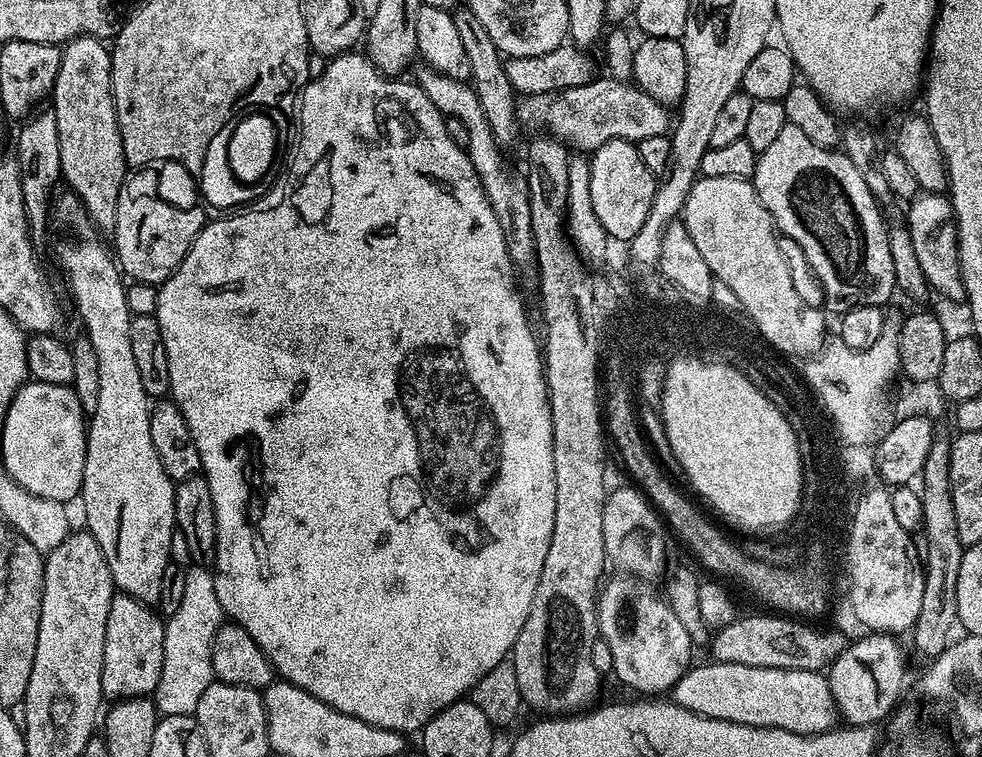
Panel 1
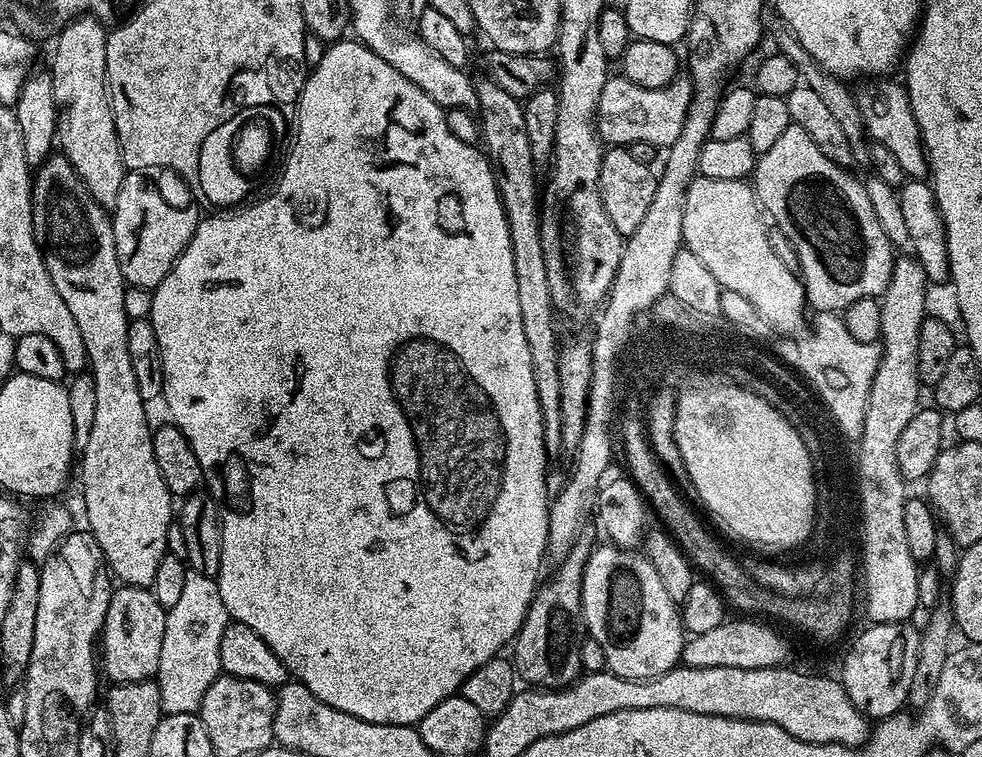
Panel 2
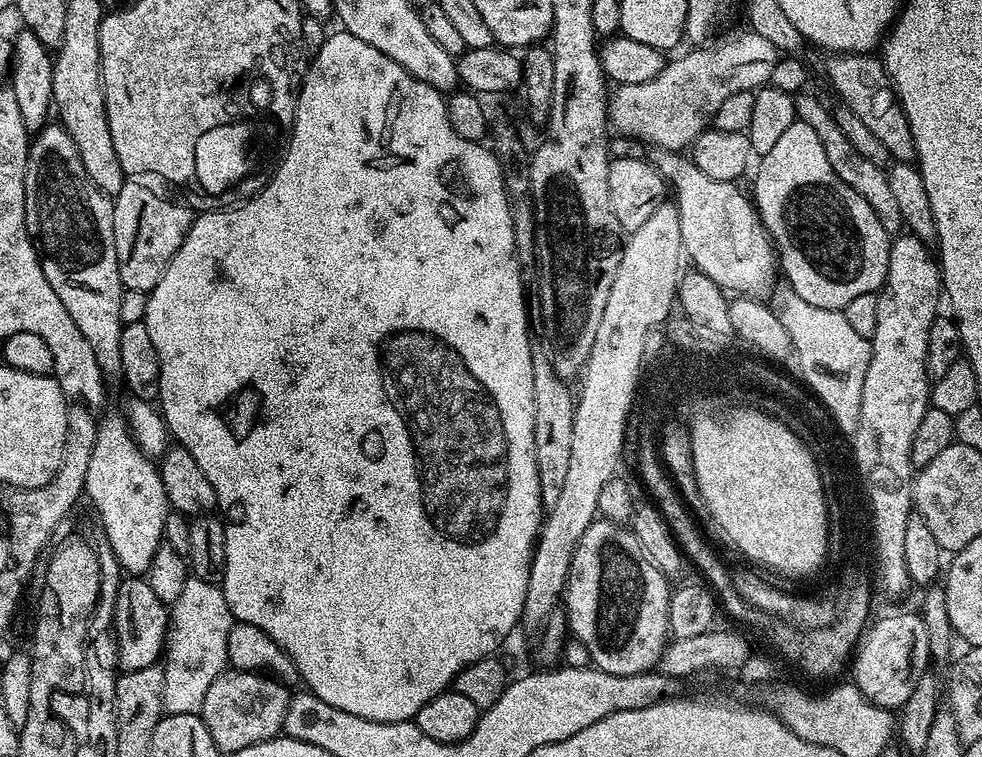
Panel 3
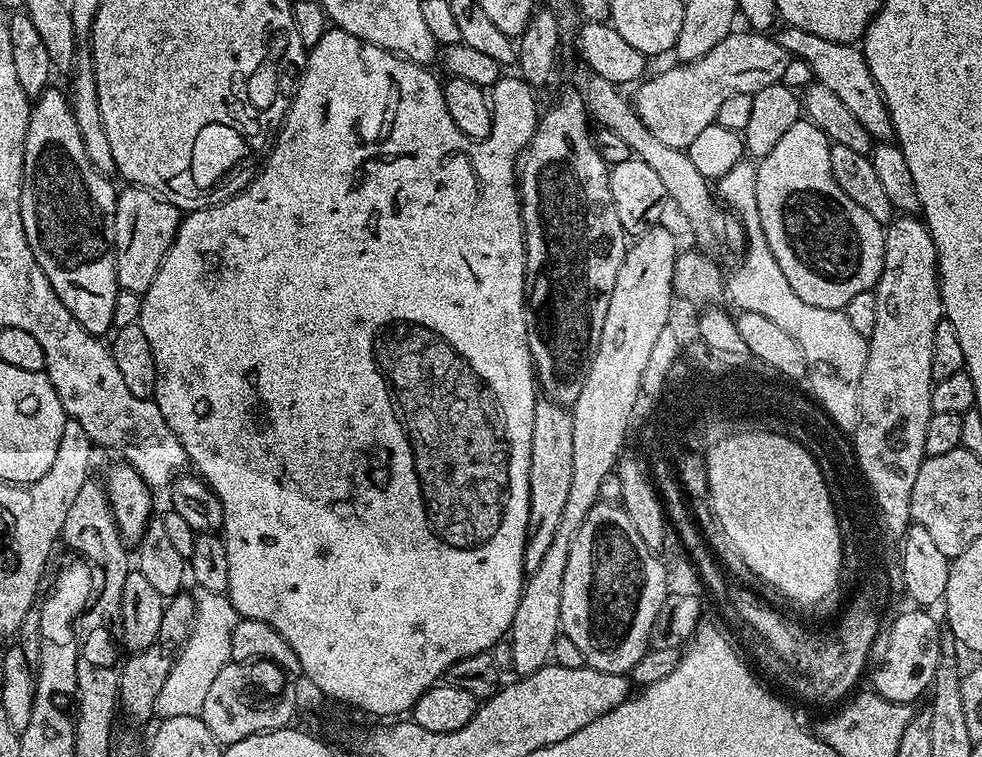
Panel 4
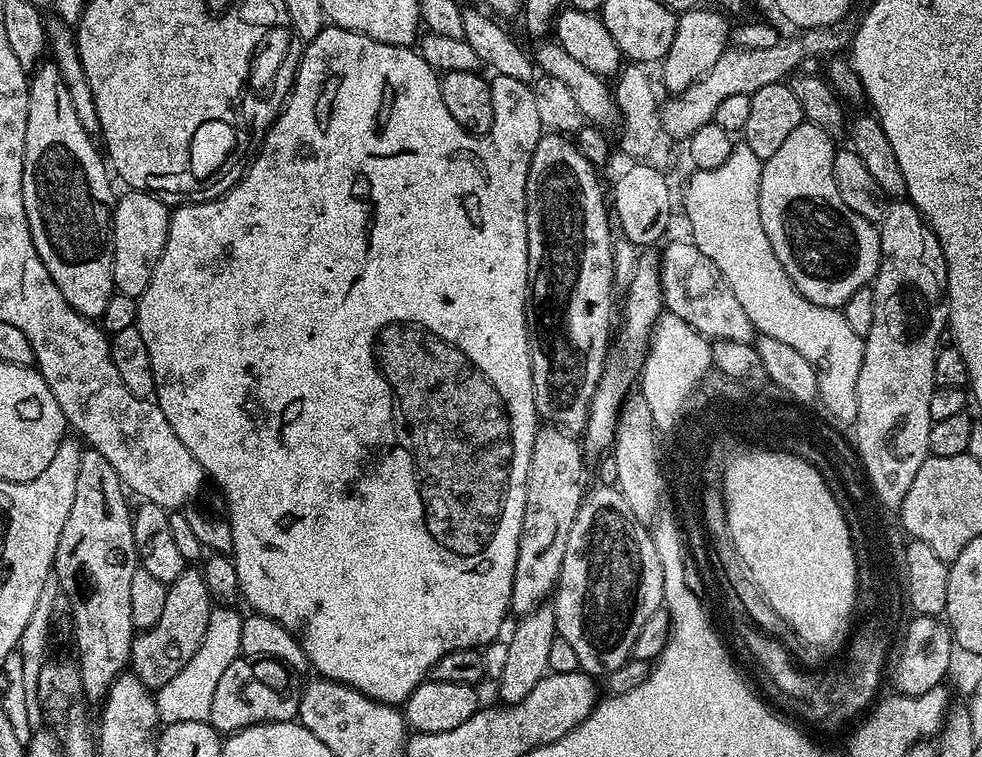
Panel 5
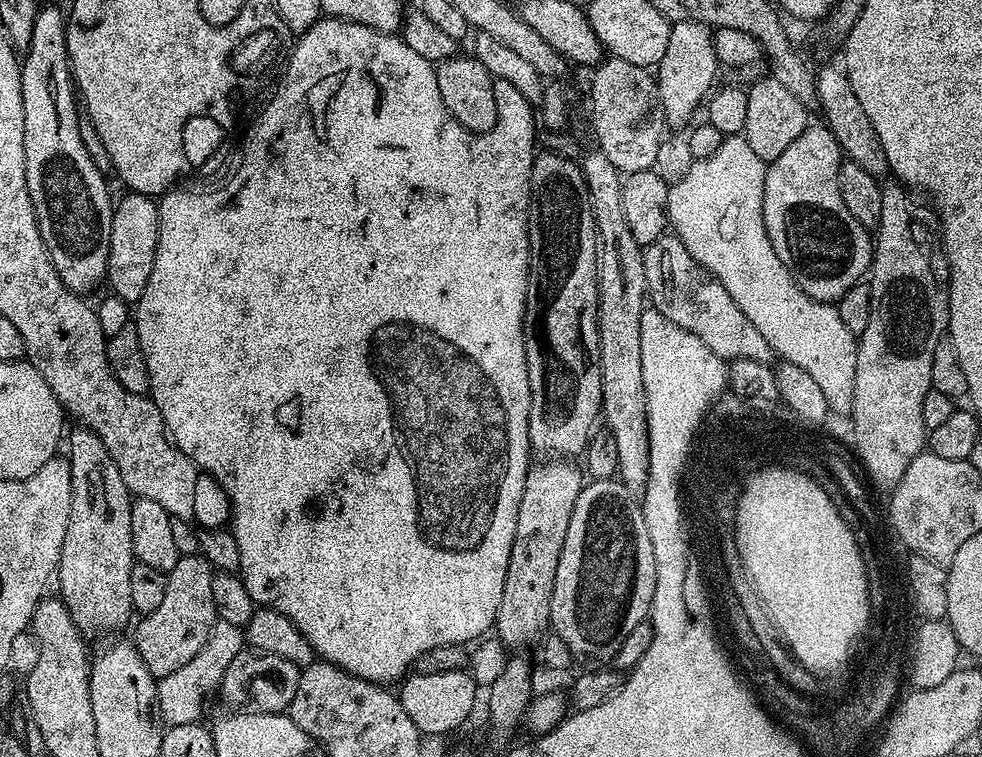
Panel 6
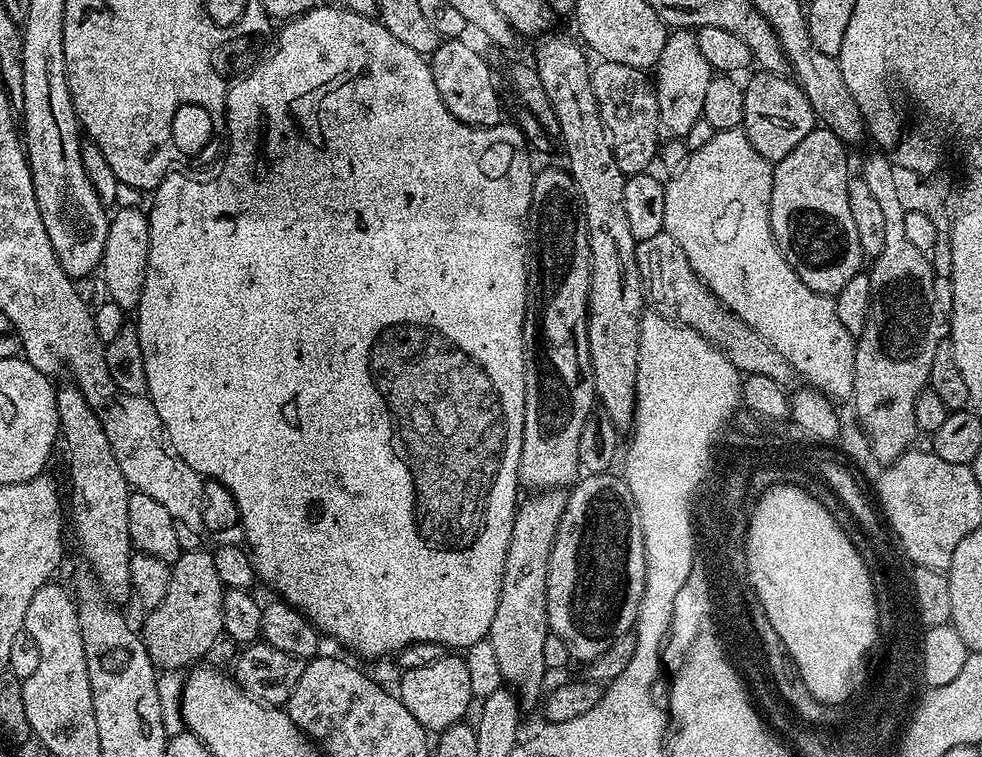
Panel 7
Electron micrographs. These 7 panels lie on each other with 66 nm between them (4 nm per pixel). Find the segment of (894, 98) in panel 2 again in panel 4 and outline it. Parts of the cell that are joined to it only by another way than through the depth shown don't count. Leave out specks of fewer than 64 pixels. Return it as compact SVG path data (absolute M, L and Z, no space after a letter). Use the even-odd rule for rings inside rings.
M786 24L773 33L773 40L786 49L789 55L798 57L809 64L813 79L831 91L853 112L854 118L866 128L876 140L888 140L893 137L892 120L888 107L884 104L884 96L880 88L873 82L869 72L869 64L863 51L851 44L836 43L833 40L819 38L800 27ZM784 27L784 28L783 28Z

